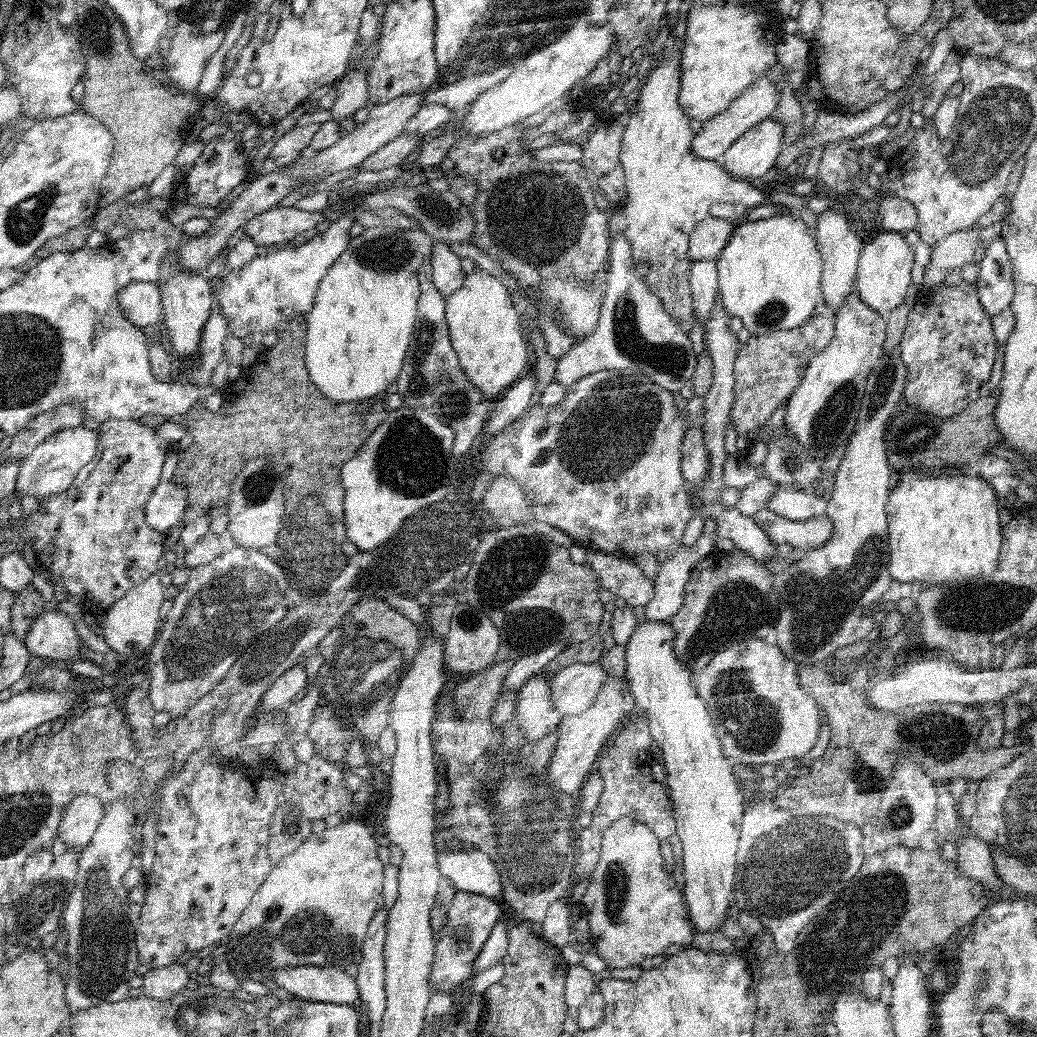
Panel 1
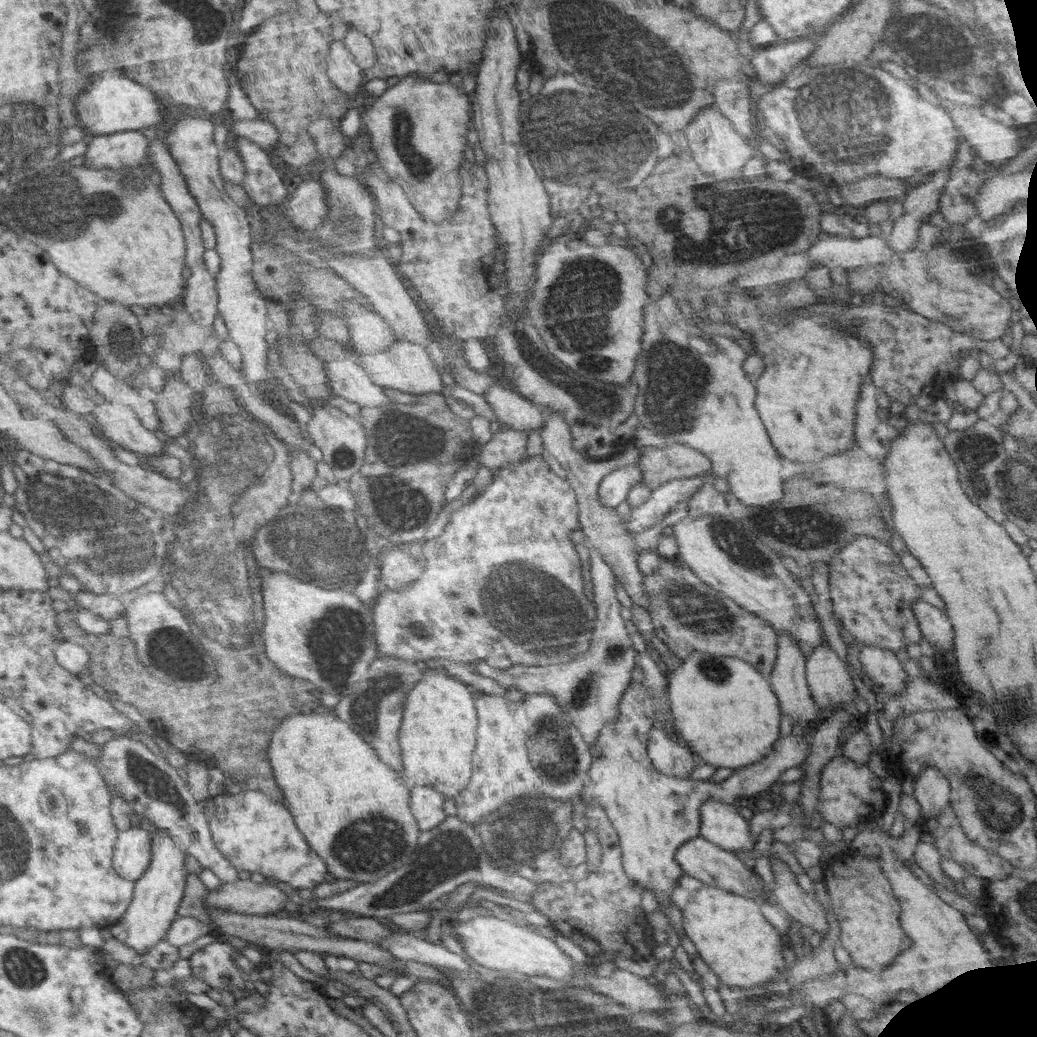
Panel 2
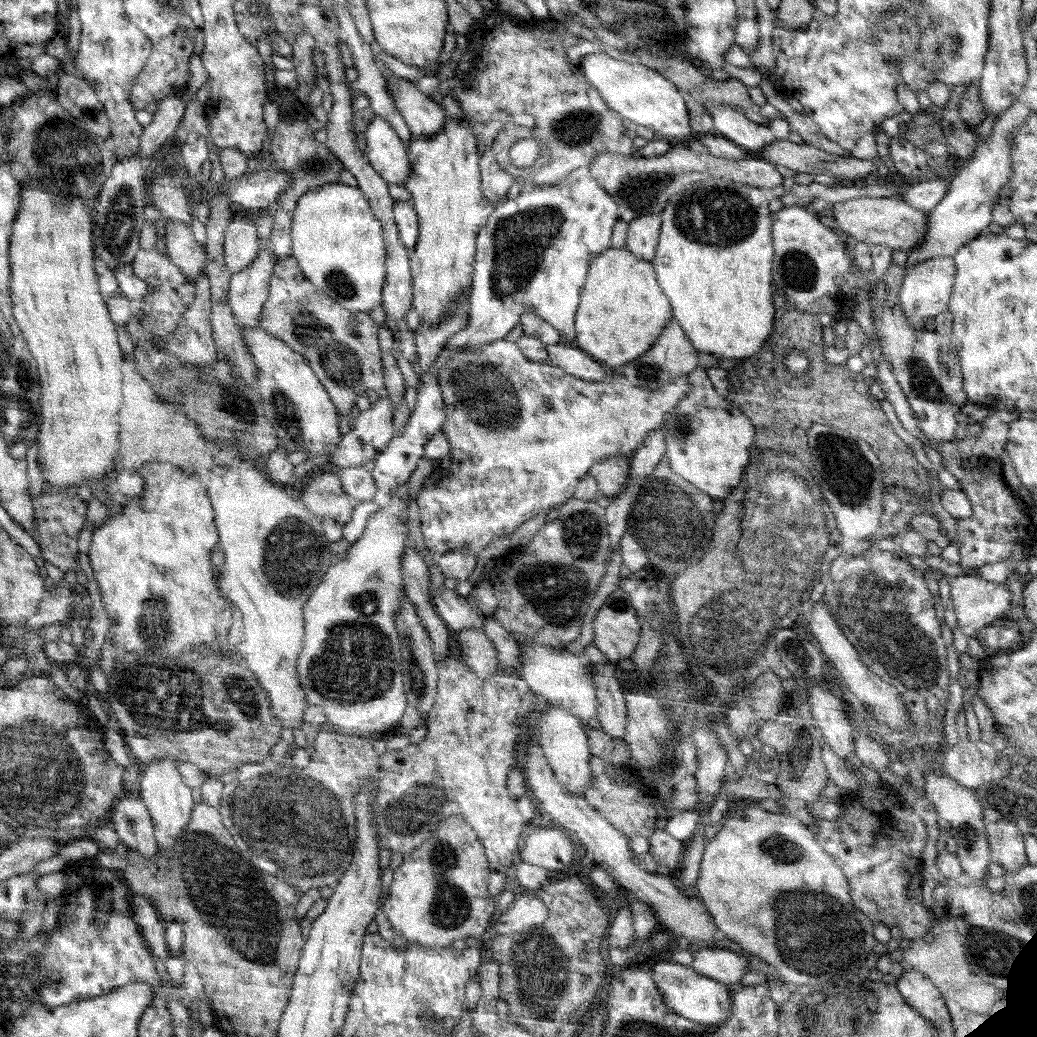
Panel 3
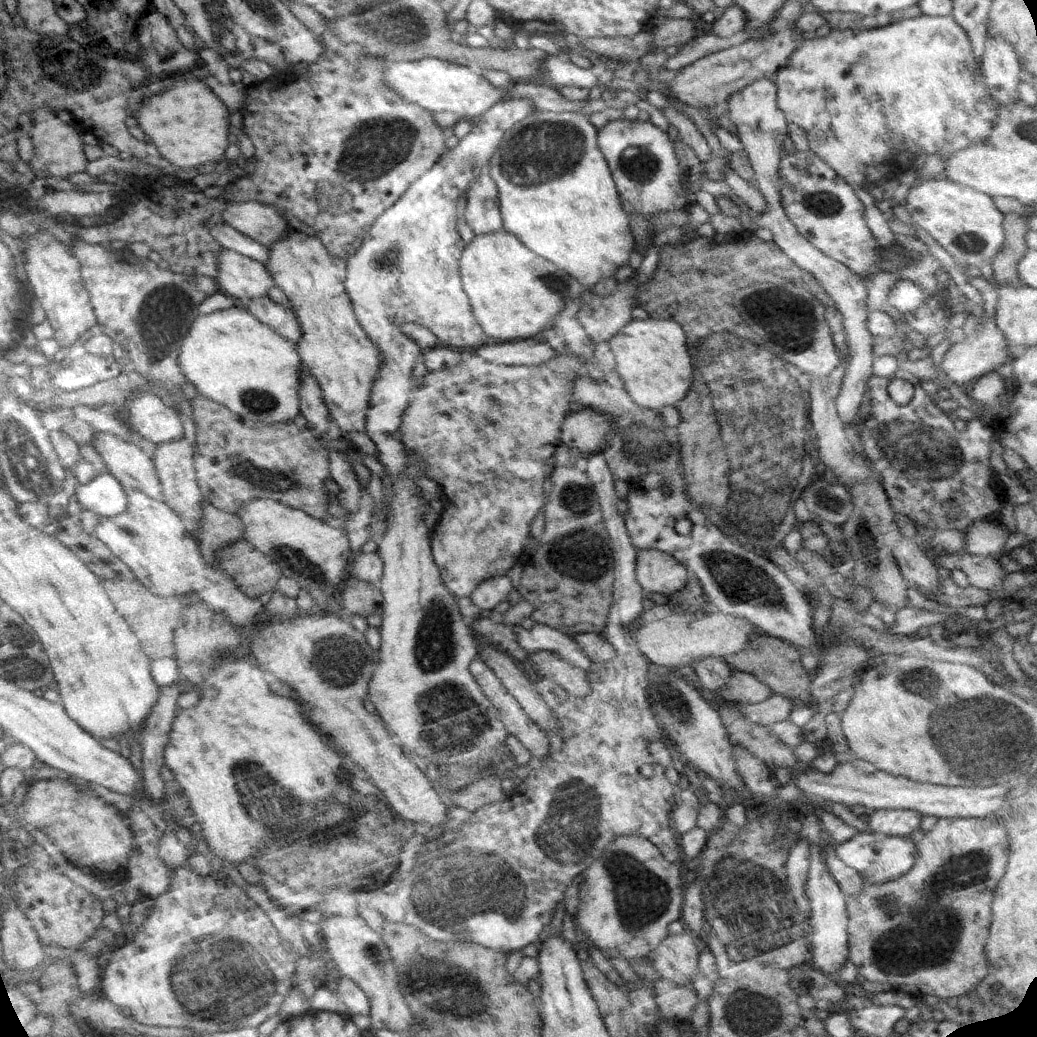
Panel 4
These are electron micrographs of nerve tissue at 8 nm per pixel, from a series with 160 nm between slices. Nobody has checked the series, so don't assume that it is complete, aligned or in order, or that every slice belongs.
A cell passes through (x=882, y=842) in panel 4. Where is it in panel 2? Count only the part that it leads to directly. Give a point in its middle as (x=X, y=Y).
(x=108, y=102)

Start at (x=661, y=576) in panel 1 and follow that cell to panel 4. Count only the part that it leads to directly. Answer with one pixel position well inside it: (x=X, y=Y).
(x=539, y=637)

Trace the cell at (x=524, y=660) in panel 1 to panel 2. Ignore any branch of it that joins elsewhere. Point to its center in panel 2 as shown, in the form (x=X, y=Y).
(x=345, y=377)

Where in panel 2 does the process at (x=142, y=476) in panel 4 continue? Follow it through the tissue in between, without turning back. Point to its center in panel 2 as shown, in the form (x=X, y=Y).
(x=882, y=667)

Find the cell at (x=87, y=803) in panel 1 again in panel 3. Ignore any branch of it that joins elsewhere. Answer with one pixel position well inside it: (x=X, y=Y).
(x=1007, y=843)

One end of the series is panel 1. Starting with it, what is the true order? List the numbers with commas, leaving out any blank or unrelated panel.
1, 2, 3, 4

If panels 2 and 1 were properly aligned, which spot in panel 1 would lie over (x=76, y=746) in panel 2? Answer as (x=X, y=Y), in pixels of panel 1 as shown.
(x=133, y=423)

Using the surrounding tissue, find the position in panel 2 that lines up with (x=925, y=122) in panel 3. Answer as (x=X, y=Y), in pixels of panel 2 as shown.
(x=205, y=1007)

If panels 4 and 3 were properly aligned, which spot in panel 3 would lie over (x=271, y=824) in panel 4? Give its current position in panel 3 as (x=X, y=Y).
(x=154, y=666)

